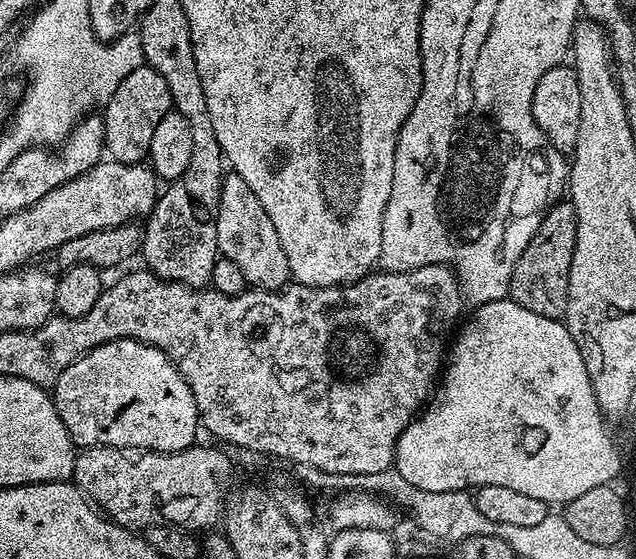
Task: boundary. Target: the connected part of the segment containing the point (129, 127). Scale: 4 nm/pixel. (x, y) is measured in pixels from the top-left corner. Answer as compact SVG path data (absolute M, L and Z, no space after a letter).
M149 66L132 70L132 74L128 74L120 86L116 86L100 112L105 155L125 164L143 163L150 155L152 134L156 126L160 126L160 118L164 118L164 114L171 110L168 82L164 82L162 75Z

